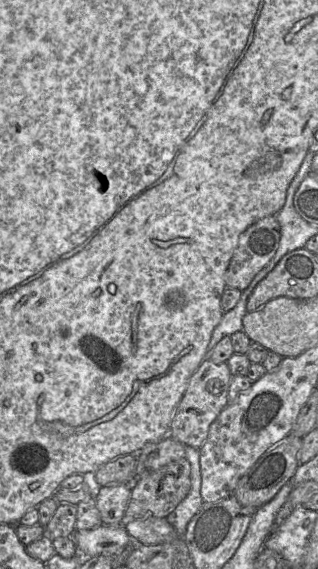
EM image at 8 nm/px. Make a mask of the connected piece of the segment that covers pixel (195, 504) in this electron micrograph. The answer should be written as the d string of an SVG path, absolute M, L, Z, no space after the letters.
M185 446L185 458L191 467L191 489L188 495L178 504L166 519L174 527L179 537L183 537L190 520L203 505L201 497L201 470L199 449Z

